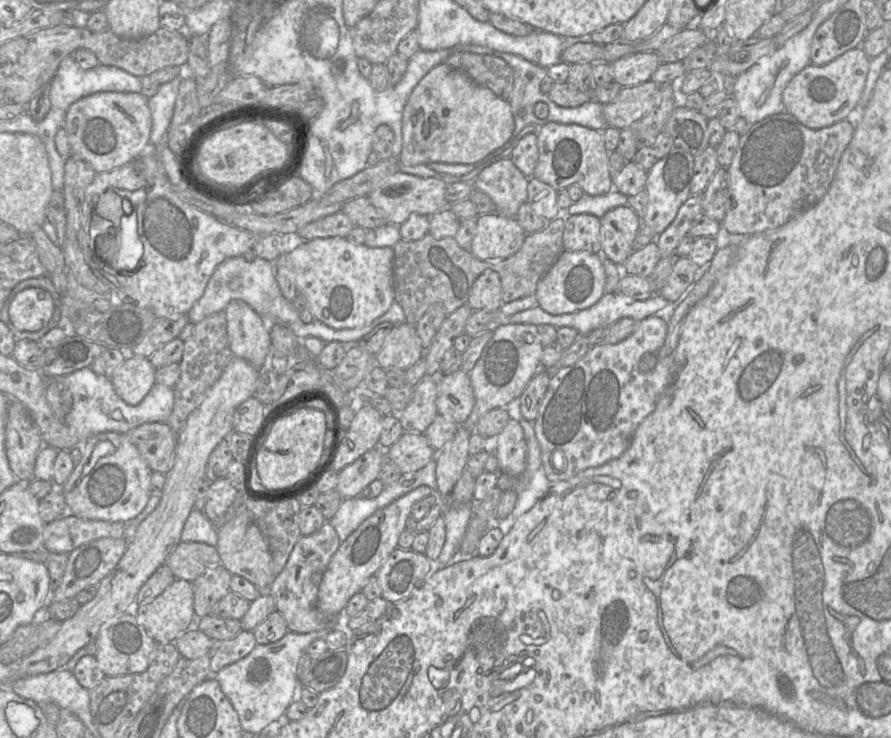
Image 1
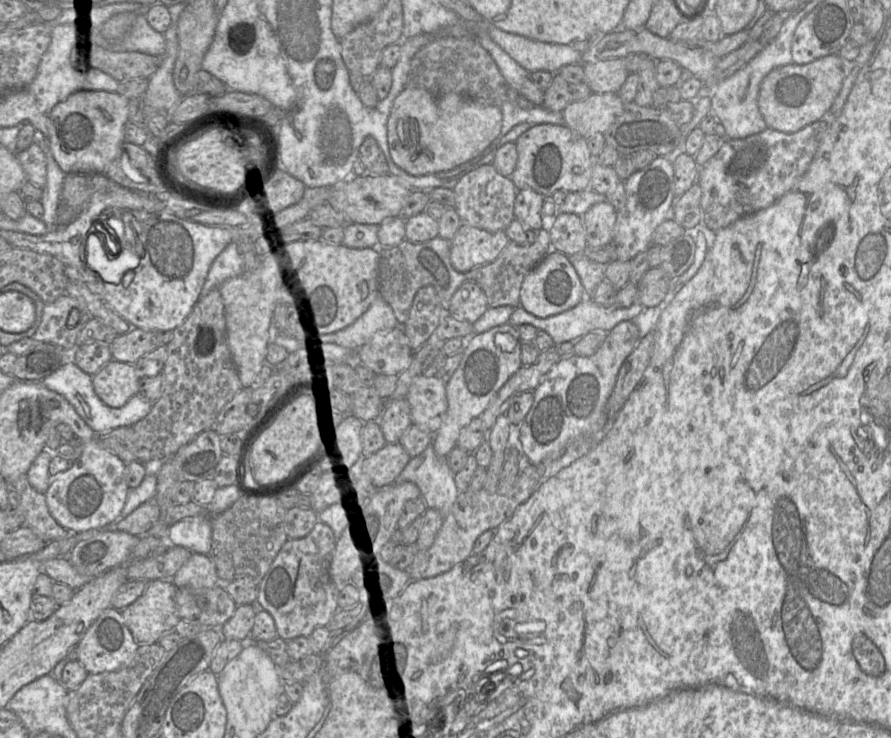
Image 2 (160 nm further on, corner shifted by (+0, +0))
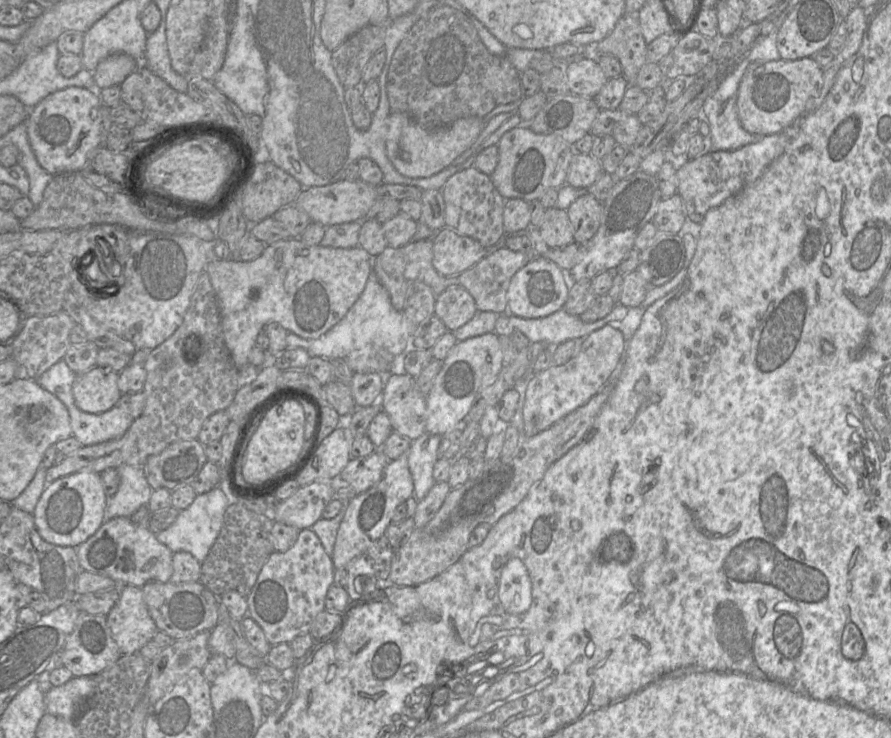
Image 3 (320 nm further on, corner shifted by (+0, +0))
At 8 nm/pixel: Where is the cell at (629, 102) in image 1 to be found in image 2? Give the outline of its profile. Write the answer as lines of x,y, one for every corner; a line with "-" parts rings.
593,93
582,101
572,102
562,110
564,125
583,138
596,133
603,134
625,107
616,93

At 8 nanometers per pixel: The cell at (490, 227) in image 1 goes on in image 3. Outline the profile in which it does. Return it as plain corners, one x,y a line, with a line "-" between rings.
449,227
434,232
433,266
443,276
468,270
487,254
487,248
475,239
463,236

